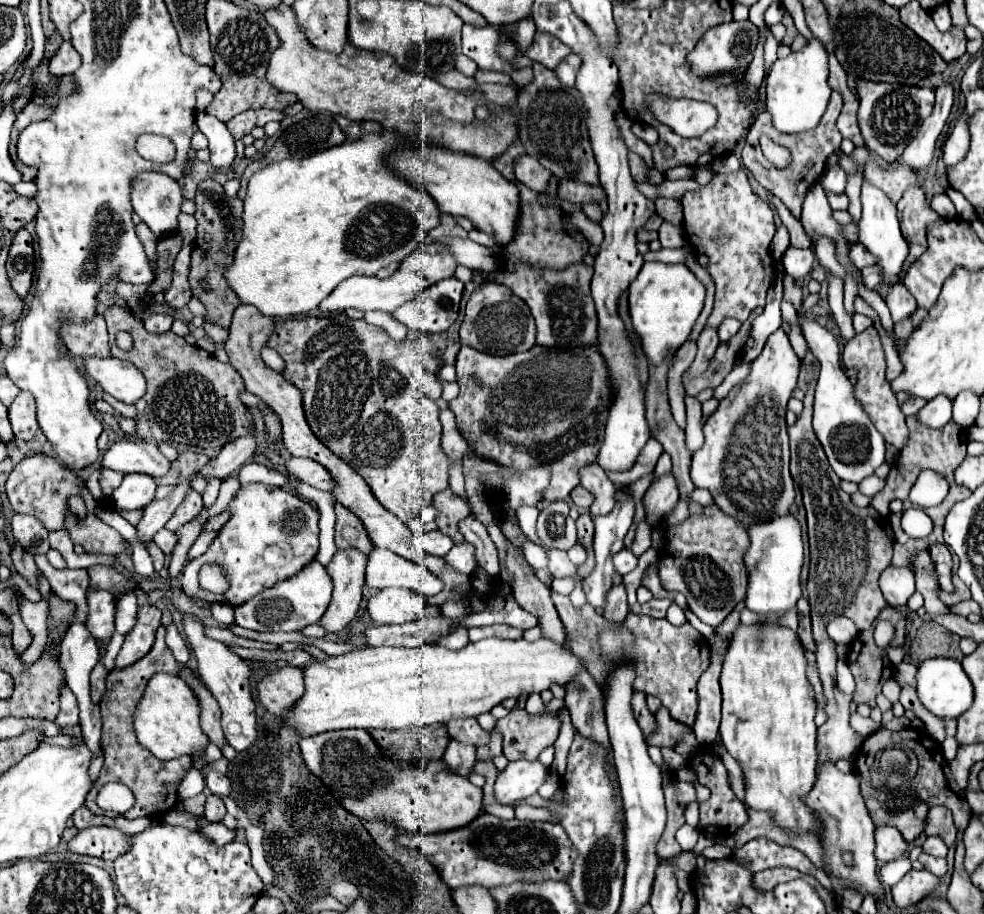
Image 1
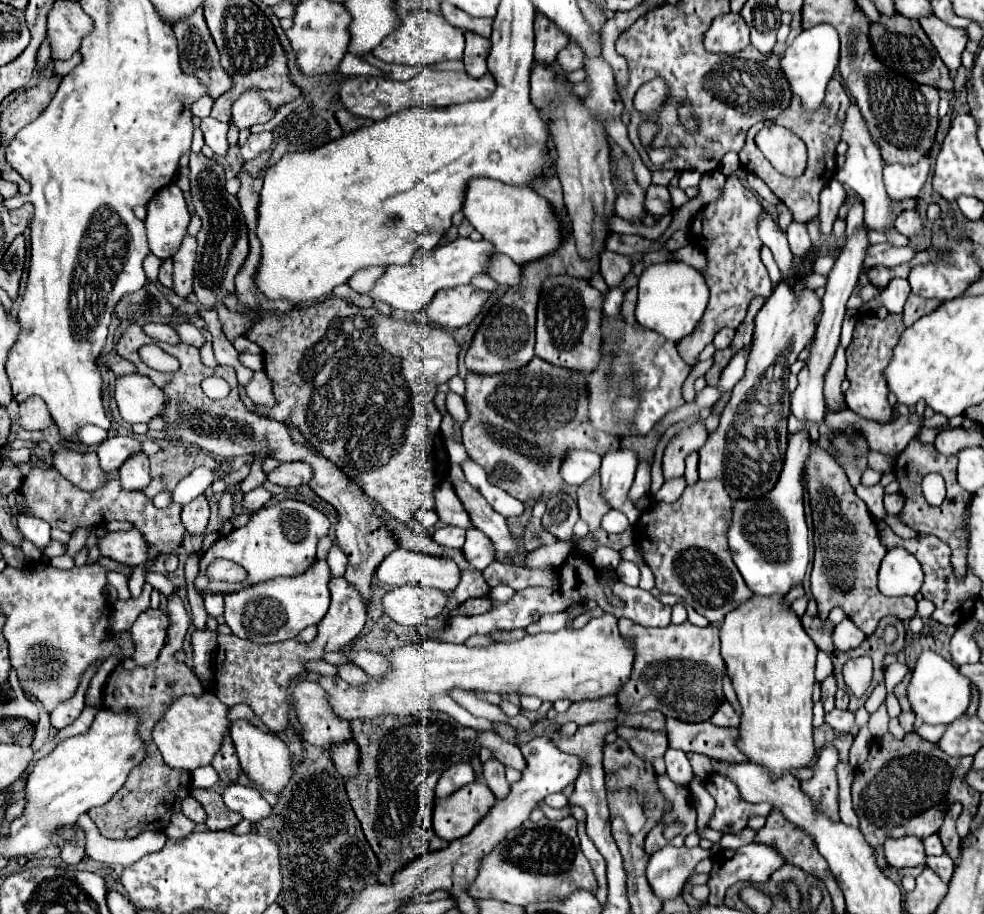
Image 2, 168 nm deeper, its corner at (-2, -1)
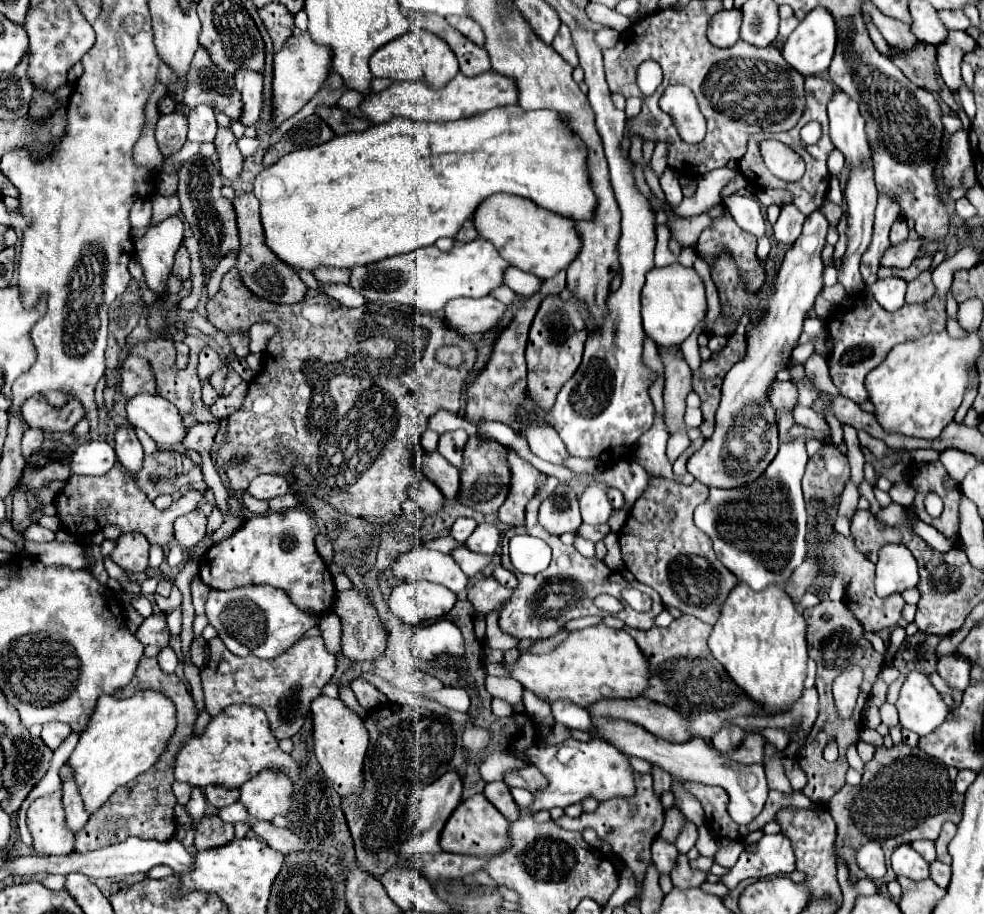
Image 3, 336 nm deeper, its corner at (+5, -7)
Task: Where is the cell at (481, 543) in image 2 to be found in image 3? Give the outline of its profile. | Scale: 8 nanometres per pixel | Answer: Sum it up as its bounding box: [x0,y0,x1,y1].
[467,523,501,555]

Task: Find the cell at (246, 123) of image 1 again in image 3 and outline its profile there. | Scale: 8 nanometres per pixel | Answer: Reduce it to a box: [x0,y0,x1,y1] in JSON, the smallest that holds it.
[235,69,263,125]

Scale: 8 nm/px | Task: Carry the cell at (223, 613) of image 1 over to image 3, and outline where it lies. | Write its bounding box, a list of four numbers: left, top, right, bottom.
[191,575,209,615]

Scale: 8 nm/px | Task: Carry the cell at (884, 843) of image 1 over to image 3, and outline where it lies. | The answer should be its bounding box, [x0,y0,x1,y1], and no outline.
[891,845,929,881]

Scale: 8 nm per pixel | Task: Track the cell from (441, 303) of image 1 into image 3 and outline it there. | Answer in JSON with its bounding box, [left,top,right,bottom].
[445,297,507,335]

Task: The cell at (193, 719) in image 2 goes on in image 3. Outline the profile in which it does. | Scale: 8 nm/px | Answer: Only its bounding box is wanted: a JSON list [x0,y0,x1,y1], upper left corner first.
[175,705,299,789]

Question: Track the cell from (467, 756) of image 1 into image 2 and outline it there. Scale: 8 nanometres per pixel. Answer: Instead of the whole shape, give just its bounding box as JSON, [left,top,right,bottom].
[436,761,474,797]

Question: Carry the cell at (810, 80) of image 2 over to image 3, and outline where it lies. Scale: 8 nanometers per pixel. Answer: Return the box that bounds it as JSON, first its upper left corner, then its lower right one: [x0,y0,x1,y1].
[781,7,837,77]

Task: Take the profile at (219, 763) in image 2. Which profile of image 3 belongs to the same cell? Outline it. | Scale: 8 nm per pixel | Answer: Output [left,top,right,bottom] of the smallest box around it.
[203,787,239,809]

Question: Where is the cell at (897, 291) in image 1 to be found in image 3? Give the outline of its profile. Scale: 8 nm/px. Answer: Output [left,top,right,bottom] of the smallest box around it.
[869,277,907,311]

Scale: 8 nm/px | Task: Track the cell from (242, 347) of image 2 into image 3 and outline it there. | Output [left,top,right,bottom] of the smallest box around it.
[249,323,277,353]

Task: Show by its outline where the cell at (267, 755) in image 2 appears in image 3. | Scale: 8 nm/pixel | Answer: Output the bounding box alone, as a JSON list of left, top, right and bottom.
[239,771,293,821]

